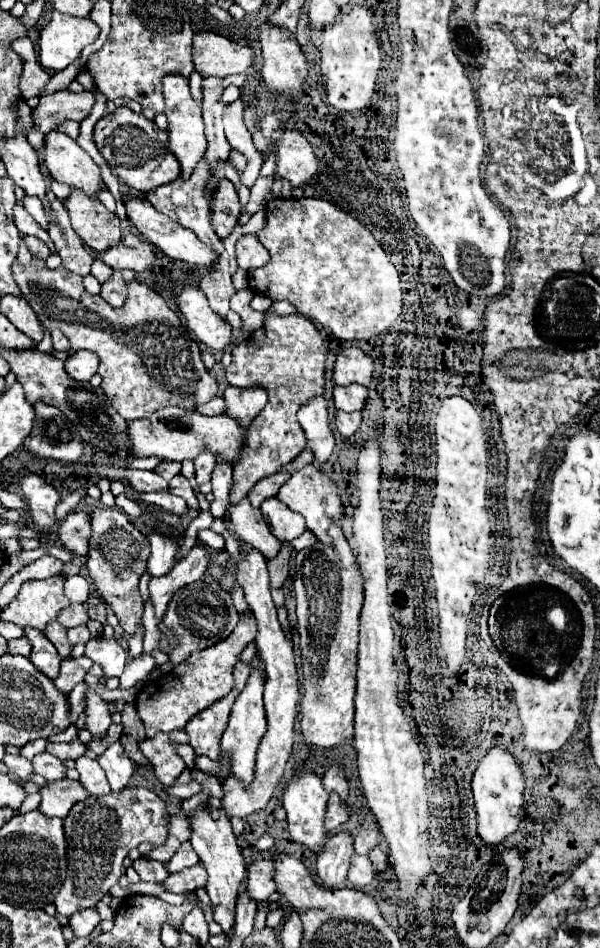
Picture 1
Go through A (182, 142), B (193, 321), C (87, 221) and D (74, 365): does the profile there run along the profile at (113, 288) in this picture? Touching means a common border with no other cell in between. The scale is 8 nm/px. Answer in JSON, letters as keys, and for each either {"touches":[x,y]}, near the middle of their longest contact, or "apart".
{"A":"apart","B":"apart","C":"apart","D":"apart"}

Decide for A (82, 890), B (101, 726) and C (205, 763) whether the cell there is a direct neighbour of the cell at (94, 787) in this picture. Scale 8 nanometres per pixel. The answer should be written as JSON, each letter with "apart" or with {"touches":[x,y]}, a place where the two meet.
{"A":{"touches":[100,794]},"B":"apart","C":"apart"}

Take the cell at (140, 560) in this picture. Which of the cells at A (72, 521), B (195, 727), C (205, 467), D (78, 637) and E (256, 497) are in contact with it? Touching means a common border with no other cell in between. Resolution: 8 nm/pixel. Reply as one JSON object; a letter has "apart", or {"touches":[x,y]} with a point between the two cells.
{"A":{"touches":[89,535]},"B":"apart","C":"apart","D":"apart","E":"apart"}

